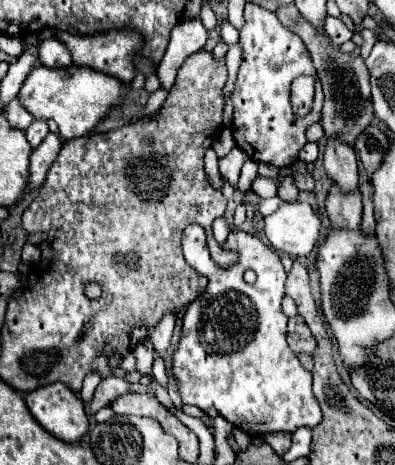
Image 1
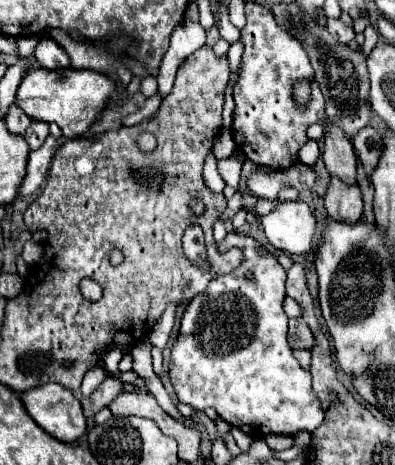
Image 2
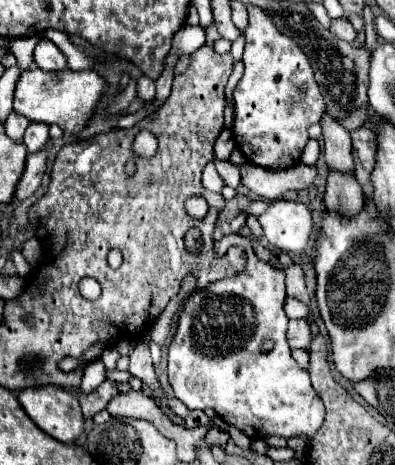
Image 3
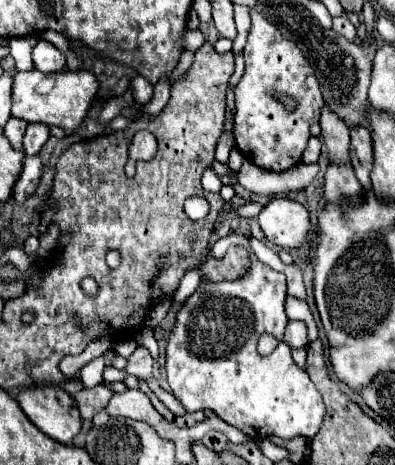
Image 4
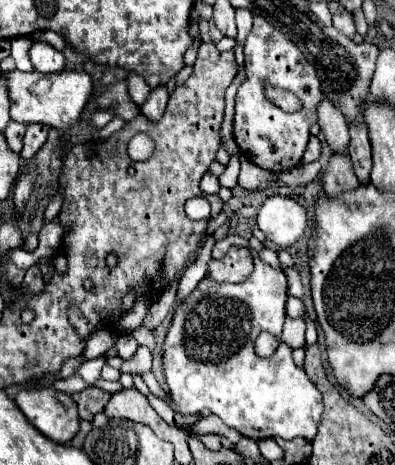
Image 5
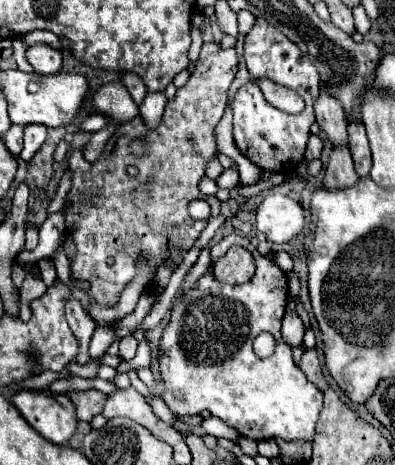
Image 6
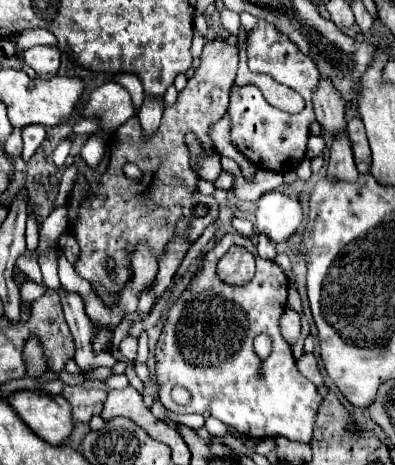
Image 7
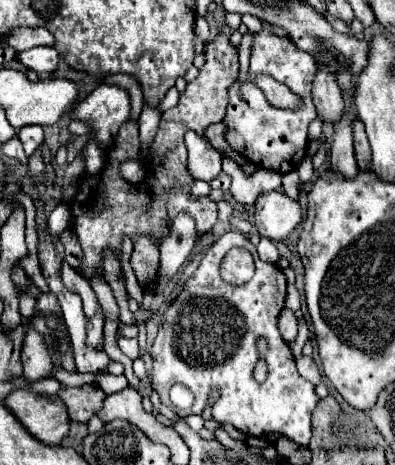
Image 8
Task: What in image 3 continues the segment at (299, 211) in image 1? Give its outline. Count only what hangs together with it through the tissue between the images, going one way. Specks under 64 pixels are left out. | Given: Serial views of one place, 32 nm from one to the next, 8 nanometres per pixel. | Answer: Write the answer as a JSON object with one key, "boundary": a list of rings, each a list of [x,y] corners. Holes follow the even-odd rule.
{"boundary":[[[276,200],[258,220],[274,248],[284,252],[302,252],[308,248],[314,224],[306,204]]]}

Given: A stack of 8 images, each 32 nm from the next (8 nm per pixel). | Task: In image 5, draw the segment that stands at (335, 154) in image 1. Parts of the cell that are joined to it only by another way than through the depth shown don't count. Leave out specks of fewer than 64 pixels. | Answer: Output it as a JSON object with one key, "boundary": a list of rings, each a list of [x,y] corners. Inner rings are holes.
{"boundary":[[[322,100],[318,106],[318,124],[322,128],[322,134],[326,138],[326,144],[330,146],[332,154],[348,154],[348,124],[344,116],[332,106],[332,102]]]}

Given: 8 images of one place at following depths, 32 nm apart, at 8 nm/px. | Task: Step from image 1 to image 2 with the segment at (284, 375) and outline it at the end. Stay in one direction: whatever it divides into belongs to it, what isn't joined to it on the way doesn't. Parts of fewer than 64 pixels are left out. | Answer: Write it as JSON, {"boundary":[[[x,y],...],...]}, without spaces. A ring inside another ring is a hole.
{"boundary":[[[192,224],[186,228],[184,232],[184,238],[182,238],[182,244],[184,244],[184,254],[186,258],[200,270],[210,270],[210,264],[208,264],[208,258],[206,258],[206,244],[204,244],[204,232]],[[230,232],[218,248],[230,250],[240,248],[244,262],[240,268],[234,268],[228,274],[214,276],[204,294],[190,300],[180,324],[180,336],[172,346],[170,354],[170,380],[176,388],[180,402],[206,410],[214,408],[220,418],[250,434],[254,440],[268,434],[290,434],[294,436],[300,430],[314,432],[316,426],[324,420],[324,410],[320,400],[312,392],[312,376],[304,370],[292,354],[292,348],[286,342],[288,316],[282,310],[284,300],[284,282],[286,270],[280,266],[274,252],[264,248],[256,238],[242,232]],[[246,272],[254,272],[254,280],[246,280]]]}

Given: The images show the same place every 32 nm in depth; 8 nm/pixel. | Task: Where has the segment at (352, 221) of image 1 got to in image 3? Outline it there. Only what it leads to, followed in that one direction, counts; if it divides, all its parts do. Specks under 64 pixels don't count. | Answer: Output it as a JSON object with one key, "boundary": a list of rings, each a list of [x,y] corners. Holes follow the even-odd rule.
{"boundary":[[[330,172],[324,204],[326,204],[326,210],[330,210],[332,214],[352,218],[352,216],[358,216],[358,212],[362,212],[364,194],[354,176]]]}

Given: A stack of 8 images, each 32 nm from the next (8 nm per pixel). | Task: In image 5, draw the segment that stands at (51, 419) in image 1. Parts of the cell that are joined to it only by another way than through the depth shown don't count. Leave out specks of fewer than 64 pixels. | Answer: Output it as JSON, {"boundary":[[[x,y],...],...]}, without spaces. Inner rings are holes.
{"boundary":[[[52,386],[22,388],[14,402],[34,428],[58,444],[70,444],[80,428],[76,402]]]}

